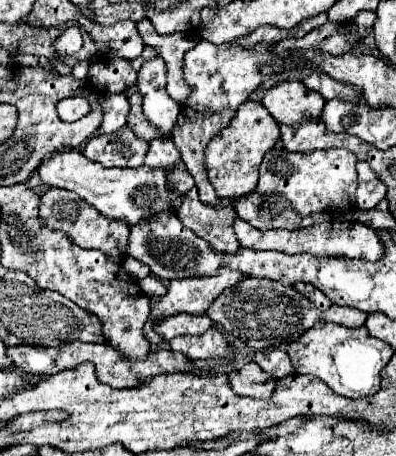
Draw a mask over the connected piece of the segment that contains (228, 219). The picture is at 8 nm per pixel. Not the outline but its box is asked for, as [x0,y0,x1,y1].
[177,187,239,253]

